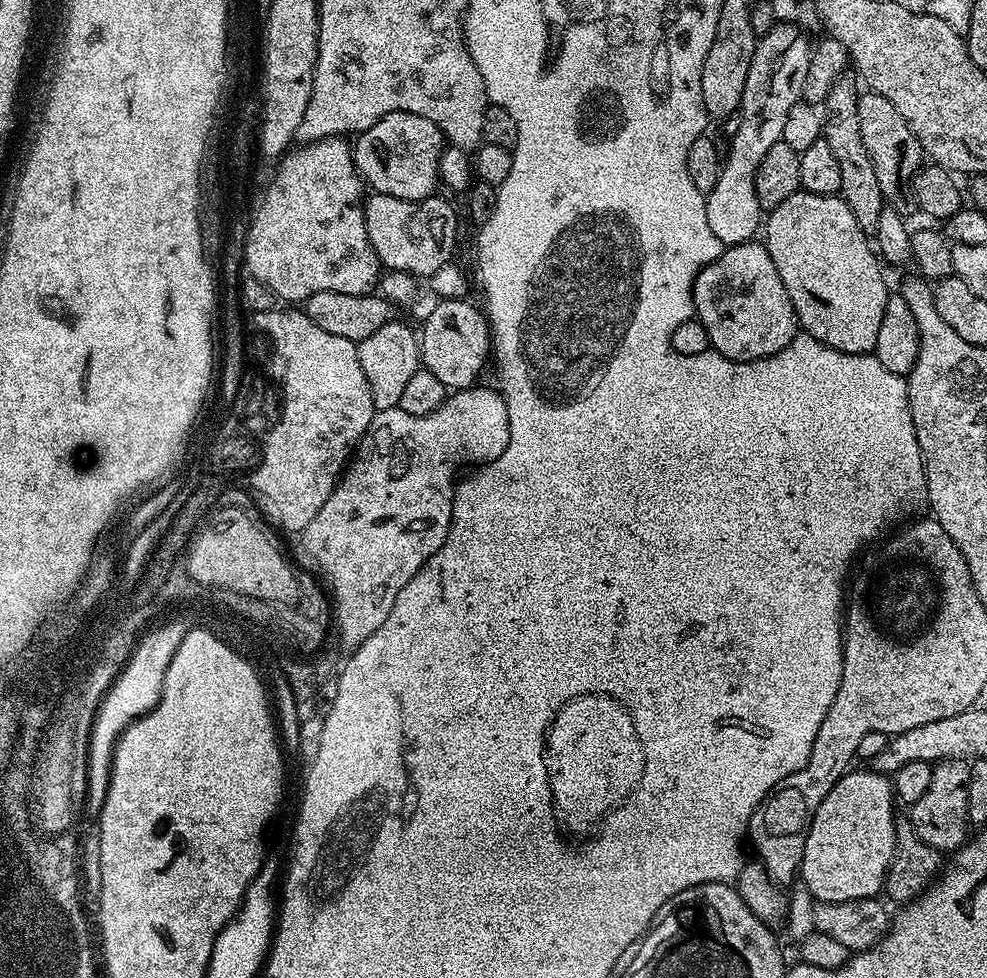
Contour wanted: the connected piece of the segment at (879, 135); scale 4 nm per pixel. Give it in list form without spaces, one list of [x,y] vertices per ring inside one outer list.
[[[868,90],[858,99],[858,130],[862,130],[862,146],[866,146],[866,154],[870,154],[870,162],[874,162],[874,174],[878,178],[878,186],[882,186],[885,201],[901,214],[915,213],[916,200],[912,196],[912,179],[925,163],[924,149],[921,148],[914,130],[894,110],[891,102],[886,102],[882,94]]]

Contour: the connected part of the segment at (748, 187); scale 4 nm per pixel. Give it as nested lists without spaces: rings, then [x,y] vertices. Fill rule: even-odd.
[[[778,22],[766,35],[759,37],[754,50],[754,58],[750,62],[750,70],[746,74],[746,86],[742,90],[742,102],[738,109],[742,123],[738,126],[738,134],[730,137],[732,144],[726,148],[722,167],[718,174],[718,182],[714,182],[714,190],[706,193],[706,222],[710,222],[710,230],[714,230],[714,238],[718,238],[725,246],[746,244],[752,236],[761,231],[762,209],[756,193],[756,174],[762,158],[780,141],[782,126],[786,122],[786,114],[790,114],[790,106],[801,103],[806,86],[806,70],[810,66],[812,48],[803,31],[795,24]]]

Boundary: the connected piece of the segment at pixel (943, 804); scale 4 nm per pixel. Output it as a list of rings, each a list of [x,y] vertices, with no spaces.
[[[942,760],[933,765],[930,786],[922,798],[911,805],[910,819],[918,838],[926,846],[934,846],[942,854],[951,854],[969,839],[968,787],[970,786],[970,764],[968,760]]]

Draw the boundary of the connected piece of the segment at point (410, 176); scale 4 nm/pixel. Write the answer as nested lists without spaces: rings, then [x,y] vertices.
[[[391,112],[355,137],[352,156],[369,189],[403,200],[425,200],[437,191],[438,162],[445,147],[444,132],[430,118]]]

